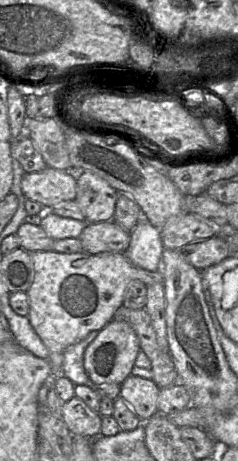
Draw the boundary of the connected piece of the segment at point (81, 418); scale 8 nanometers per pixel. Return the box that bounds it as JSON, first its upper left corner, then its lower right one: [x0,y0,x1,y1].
[62,396,102,438]

